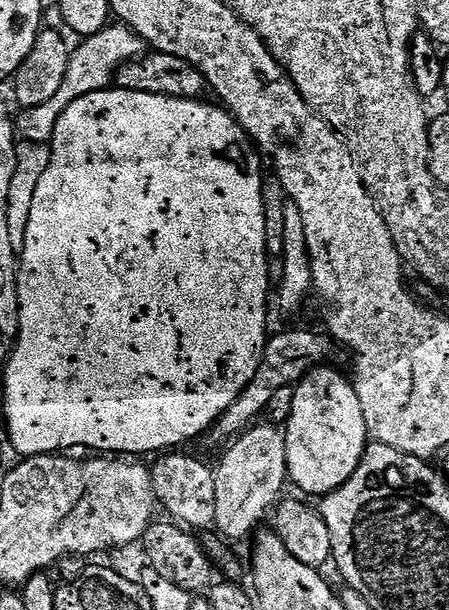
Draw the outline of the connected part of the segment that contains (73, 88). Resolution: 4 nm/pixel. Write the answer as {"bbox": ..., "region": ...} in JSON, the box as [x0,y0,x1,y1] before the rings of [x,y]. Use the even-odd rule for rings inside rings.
{"bbox":[24,23,147,142],"region":[[[109,23],[104,29],[99,30],[97,34],[84,38],[80,43],[82,45],[78,49],[77,47],[74,48],[71,52],[66,78],[63,79],[59,91],[55,93],[52,100],[34,108],[28,114],[30,117],[25,121],[24,140],[48,142],[51,133],[47,127],[52,126],[57,117],[63,115],[63,111],[67,111],[67,107],[71,103],[75,103],[75,99],[79,99],[83,95],[94,93],[100,89],[110,88],[117,70],[122,65],[127,65],[131,61],[138,60],[147,49],[145,42],[142,41],[138,33],[134,33],[124,23]]]}

